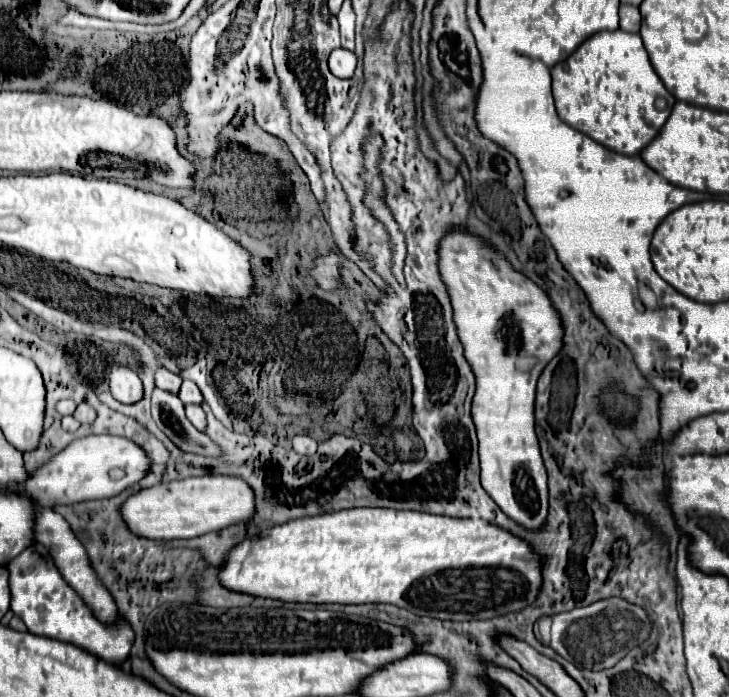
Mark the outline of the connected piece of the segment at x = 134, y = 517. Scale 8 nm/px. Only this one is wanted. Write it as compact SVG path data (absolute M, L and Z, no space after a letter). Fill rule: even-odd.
M204 474L174 482L162 482L132 494L122 506L122 516L128 522L130 530L152 540L196 538L228 528L232 524L248 522L254 514L256 508L252 486L240 476L224 474Z

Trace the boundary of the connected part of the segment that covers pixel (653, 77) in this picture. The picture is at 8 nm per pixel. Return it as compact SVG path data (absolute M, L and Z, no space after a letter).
M620 28L614 32L594 34L584 44L580 44L576 52L570 54L564 62L558 62L552 68L552 94L558 116L568 126L590 136L598 144L628 156L640 154L656 138L676 104L676 98L666 90L660 76L654 72L642 38L638 34L628 34Z

